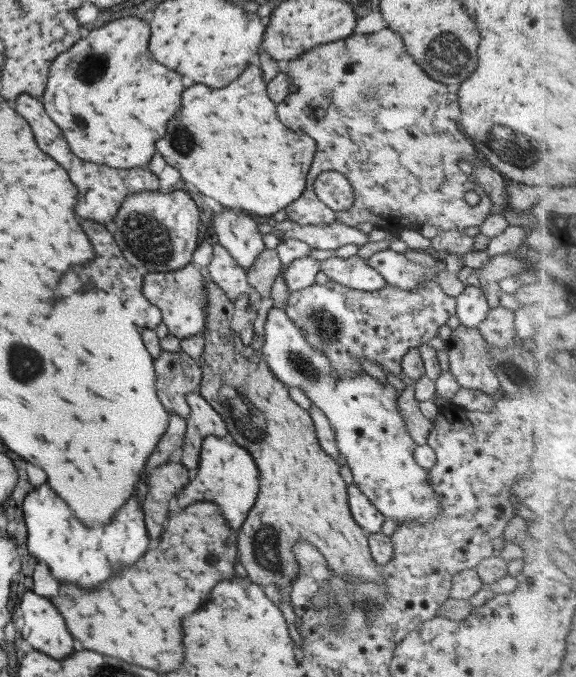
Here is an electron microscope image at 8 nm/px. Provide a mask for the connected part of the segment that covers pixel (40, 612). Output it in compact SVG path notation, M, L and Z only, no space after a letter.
M28 591L18 605L24 620L19 636L34 650L40 650L56 660L62 660L74 652L74 638L66 630L64 618L50 600Z

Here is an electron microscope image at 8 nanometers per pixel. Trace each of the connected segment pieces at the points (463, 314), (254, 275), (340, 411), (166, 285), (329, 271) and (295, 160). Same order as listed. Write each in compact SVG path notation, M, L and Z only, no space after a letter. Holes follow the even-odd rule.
M467 285L456 297L457 307L454 324L477 328L491 309L481 288Z
M264 249L254 264L246 270L247 281L253 291L256 291L262 298L270 297L272 284L280 272L282 262L278 257L276 249Z
M267 309L264 326L264 346L260 350L261 359L266 362L274 376L288 388L297 387L304 391L314 406L329 418L337 436L340 454L346 460L346 466L353 474L353 483L368 497L368 500L385 516L398 525L414 521L421 525L431 523L441 511L439 498L435 495L431 482L428 482L429 470L421 468L414 459L414 449L418 446L408 432L403 415L398 408L398 396L392 385L382 385L363 370L345 378L333 376L332 363L328 356L315 350L300 329L294 325L283 309Z
M188 263L182 269L166 272L153 272L143 276L141 291L146 300L157 306L169 334L178 339L186 339L203 334L207 321L207 294L205 294L205 272Z
M357 255L326 259L321 262L321 271L332 281L356 290L375 291L387 285L385 278Z
M248 66L236 82L220 90L196 84L186 88L182 94L182 108L168 124L168 132L156 150L164 156L168 165L174 166L184 182L190 182L198 192L217 200L226 209L236 209L244 213L272 216L278 210L294 202L305 189L306 174L314 160L316 142L310 136L292 132L280 124L274 102L268 98L267 83L262 80L262 70L258 66ZM186 128L188 128L188 158L186 158Z

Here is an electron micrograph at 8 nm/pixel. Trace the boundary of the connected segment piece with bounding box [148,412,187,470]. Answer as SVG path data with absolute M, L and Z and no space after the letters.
M170 412L166 432L160 437L157 449L148 458L148 470L168 462L182 463L186 429L185 418Z

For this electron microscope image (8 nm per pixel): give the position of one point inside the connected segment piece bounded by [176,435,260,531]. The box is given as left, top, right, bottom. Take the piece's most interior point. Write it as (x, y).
(227, 476)

